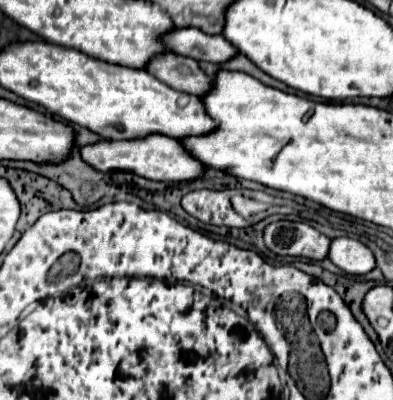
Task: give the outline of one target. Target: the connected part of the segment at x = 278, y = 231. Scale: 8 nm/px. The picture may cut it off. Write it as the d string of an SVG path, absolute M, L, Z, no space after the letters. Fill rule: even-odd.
M276 220L264 228L264 244L268 250L280 256L302 256L308 260L322 260L328 254L330 238L308 224Z

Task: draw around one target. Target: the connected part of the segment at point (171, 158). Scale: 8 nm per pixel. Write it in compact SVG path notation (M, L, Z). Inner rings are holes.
M148 134L144 138L132 138L132 140L98 140L94 144L82 146L80 156L98 172L122 170L122 172L132 172L132 174L144 176L148 180L158 180L158 182L194 180L204 170L204 166L198 160L194 160L182 148L178 140L168 138L164 134Z

